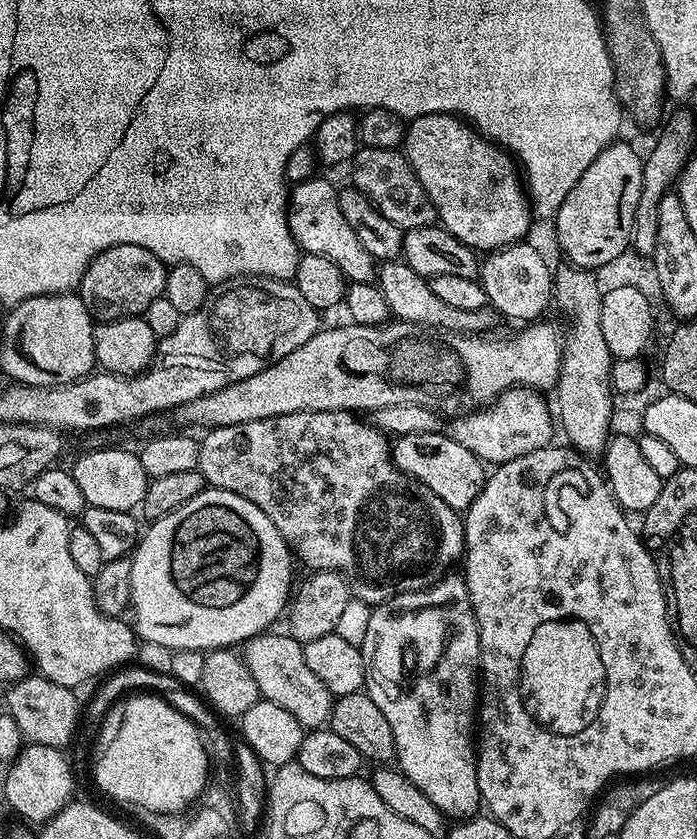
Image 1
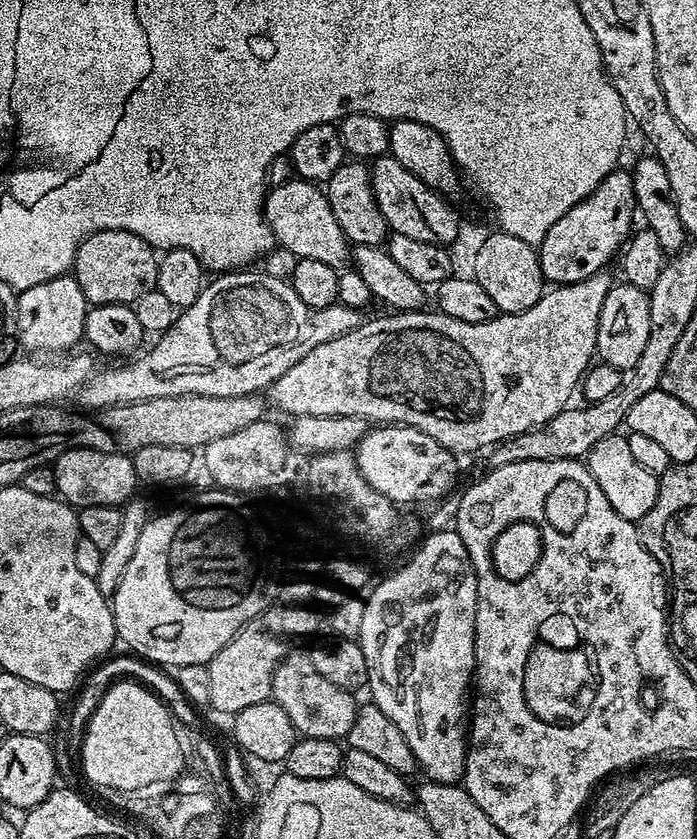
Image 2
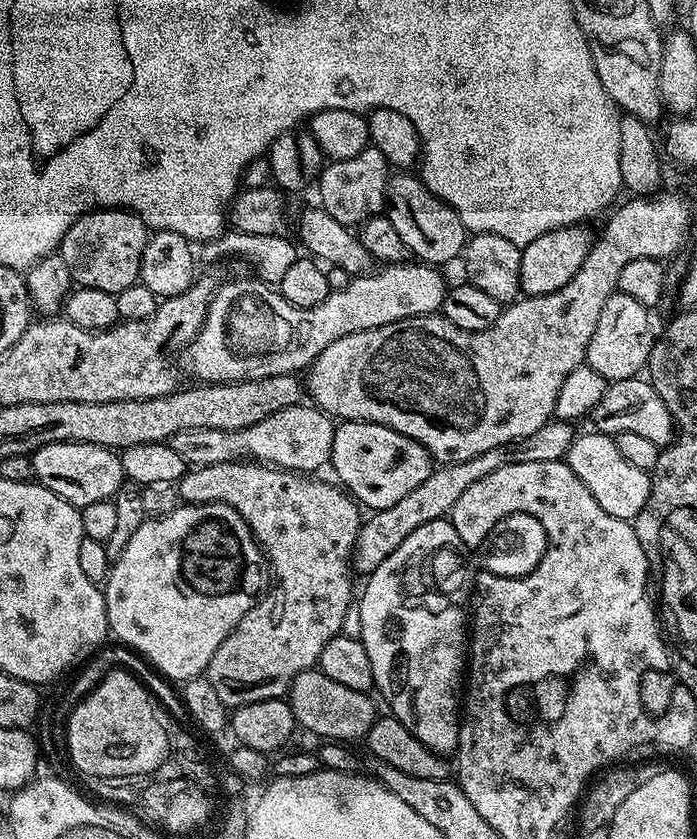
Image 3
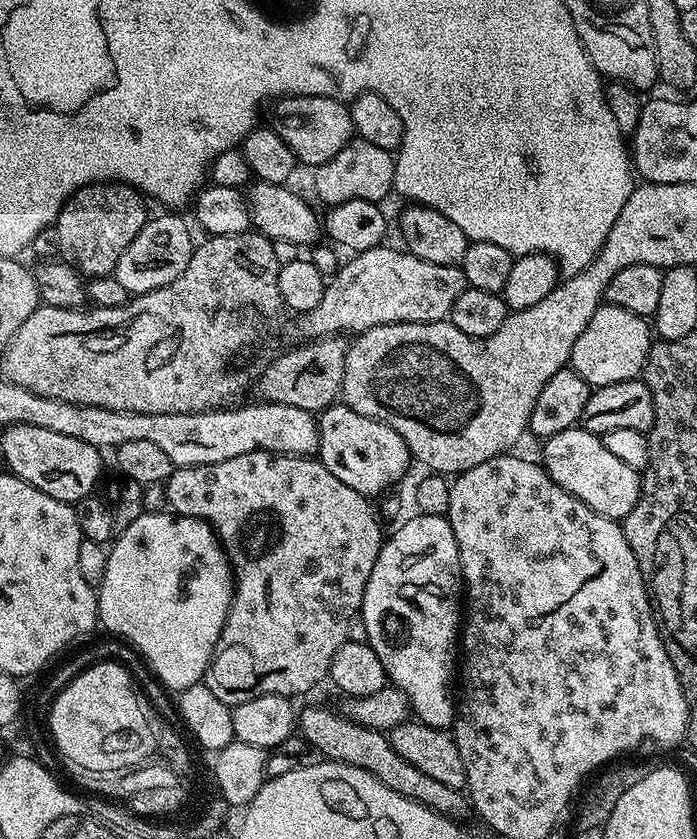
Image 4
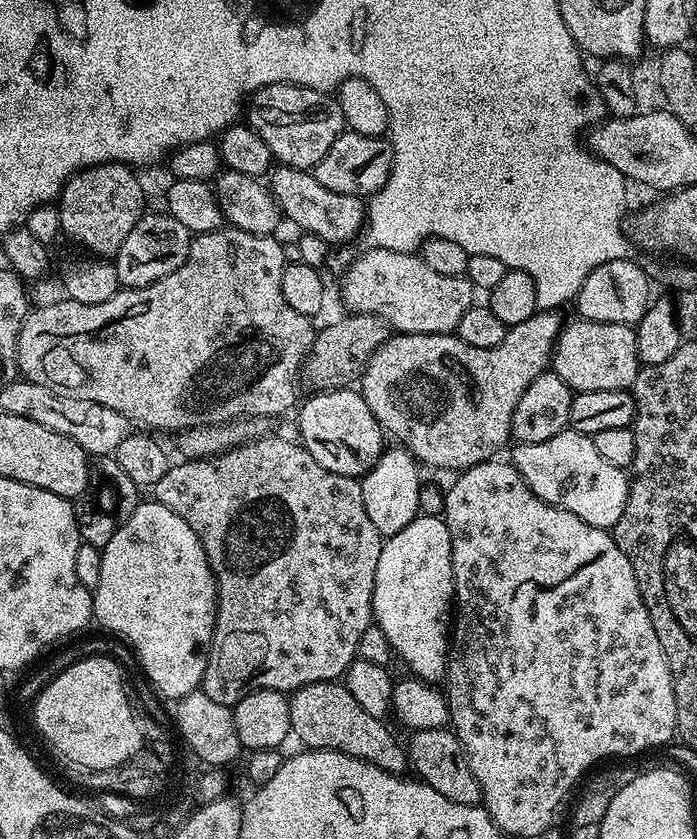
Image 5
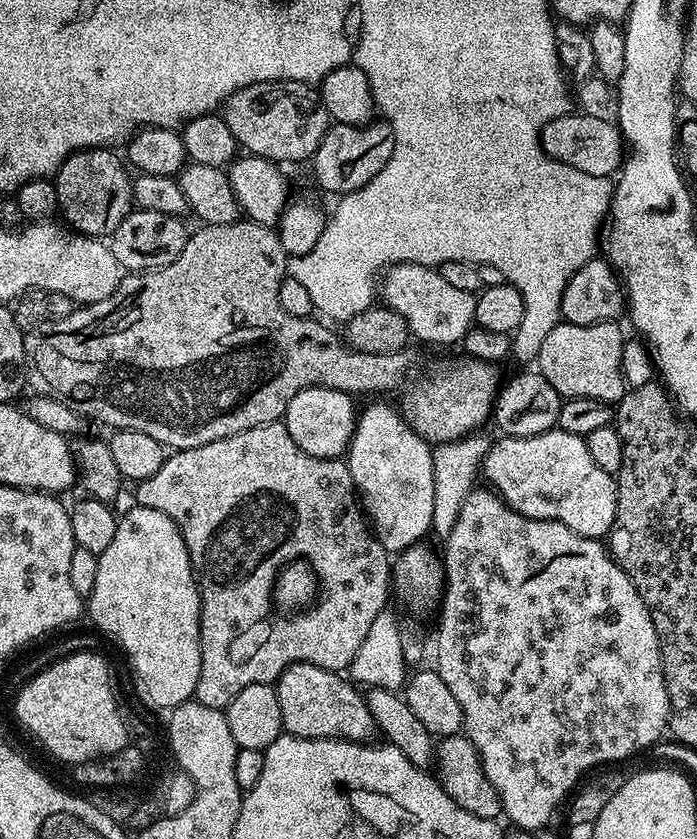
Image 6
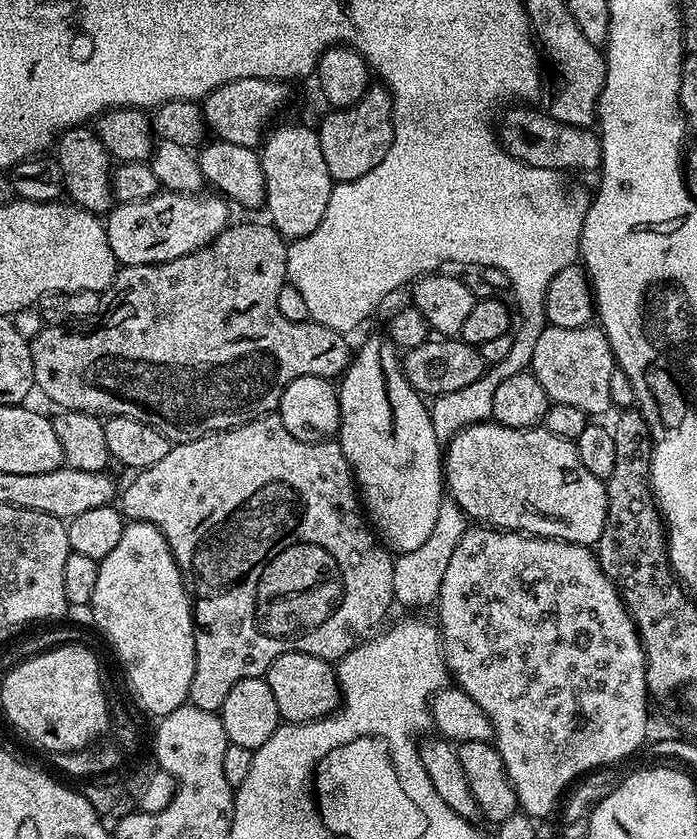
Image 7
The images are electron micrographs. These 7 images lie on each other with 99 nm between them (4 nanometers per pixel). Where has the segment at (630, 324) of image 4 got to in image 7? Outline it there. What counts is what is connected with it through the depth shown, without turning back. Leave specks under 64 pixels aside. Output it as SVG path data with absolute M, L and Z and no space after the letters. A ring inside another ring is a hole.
M548 324L542 334L538 334L538 342L534 342L530 371L542 382L542 390L546 390L551 403L566 402L566 406L578 406L578 410L587 412L589 417L600 418L607 408L613 407L610 374L617 366L603 328L563 328Z

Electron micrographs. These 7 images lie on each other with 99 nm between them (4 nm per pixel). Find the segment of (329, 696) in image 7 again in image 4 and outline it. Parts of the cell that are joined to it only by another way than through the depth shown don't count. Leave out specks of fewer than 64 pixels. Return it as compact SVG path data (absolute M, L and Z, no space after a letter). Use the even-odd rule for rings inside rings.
M312 704L309 708L301 707L298 712L298 732L299 735L304 735L305 742L314 751L321 752L319 755L323 759L336 760L339 764L358 766L358 770L366 770L366 774L374 774L374 778L378 778L378 782L382 782L382 786L390 786L390 790L394 790L422 806L432 808L434 811L442 813L443 816L449 818L459 817L458 814L463 810L464 804L466 808L466 796L461 789L445 786L444 783L437 782L434 778L422 774L422 770L418 770L418 766L410 766L410 762L406 762L406 758L401 758L395 753L394 746L390 746L385 733L378 730L370 730L366 726L354 722L351 718L345 716L343 711L336 709L335 712L334 709L323 708L320 704Z

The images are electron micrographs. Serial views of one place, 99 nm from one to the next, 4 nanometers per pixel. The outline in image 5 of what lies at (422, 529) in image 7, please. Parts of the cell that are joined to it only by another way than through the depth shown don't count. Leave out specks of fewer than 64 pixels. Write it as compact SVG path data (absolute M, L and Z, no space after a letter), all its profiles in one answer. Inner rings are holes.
M392 447L381 454L374 467L360 480L366 514L370 514L370 522L374 522L374 526L384 538L398 534L398 530L410 526L410 522L421 511L419 472L421 469L418 467L418 461L407 448Z

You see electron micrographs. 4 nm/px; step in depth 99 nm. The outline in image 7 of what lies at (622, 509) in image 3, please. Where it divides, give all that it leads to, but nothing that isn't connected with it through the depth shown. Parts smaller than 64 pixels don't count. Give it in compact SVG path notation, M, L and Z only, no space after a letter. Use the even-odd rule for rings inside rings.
M495 422L472 424L447 441L442 463L447 495L477 525L585 546L594 546L600 540L608 513L608 490L605 481L594 478L582 466L573 441L558 438L558 434L550 434L542 426L511 428Z

